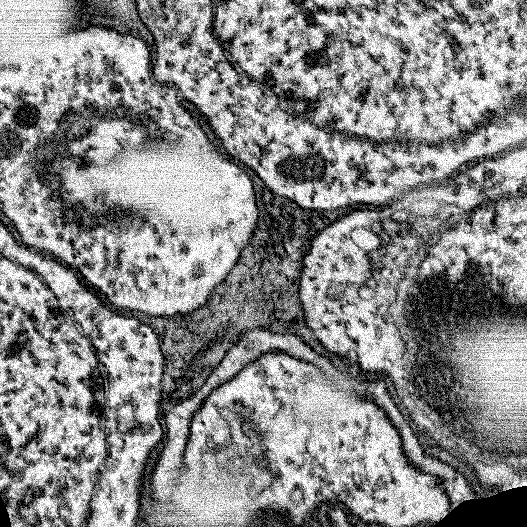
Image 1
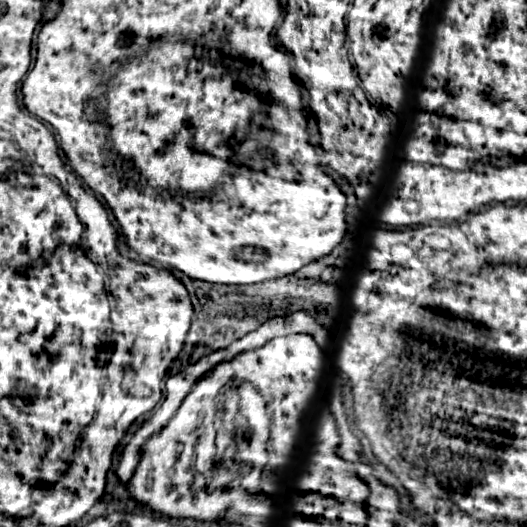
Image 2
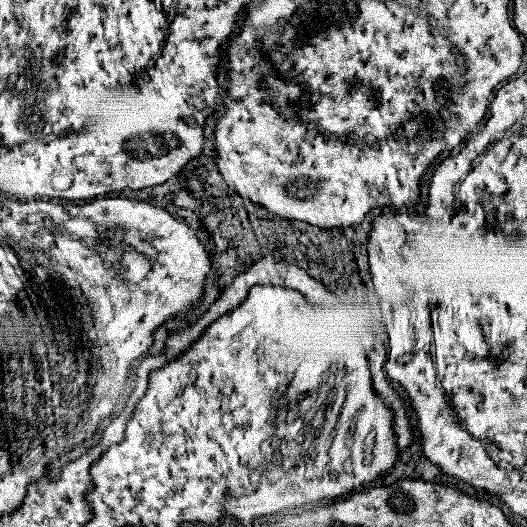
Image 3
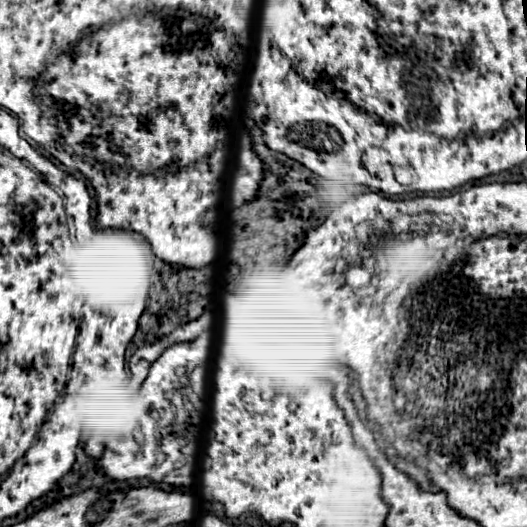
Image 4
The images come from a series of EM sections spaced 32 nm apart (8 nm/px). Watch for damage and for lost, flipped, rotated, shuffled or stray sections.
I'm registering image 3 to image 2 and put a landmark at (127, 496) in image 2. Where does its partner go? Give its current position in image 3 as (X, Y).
(392, 461)

